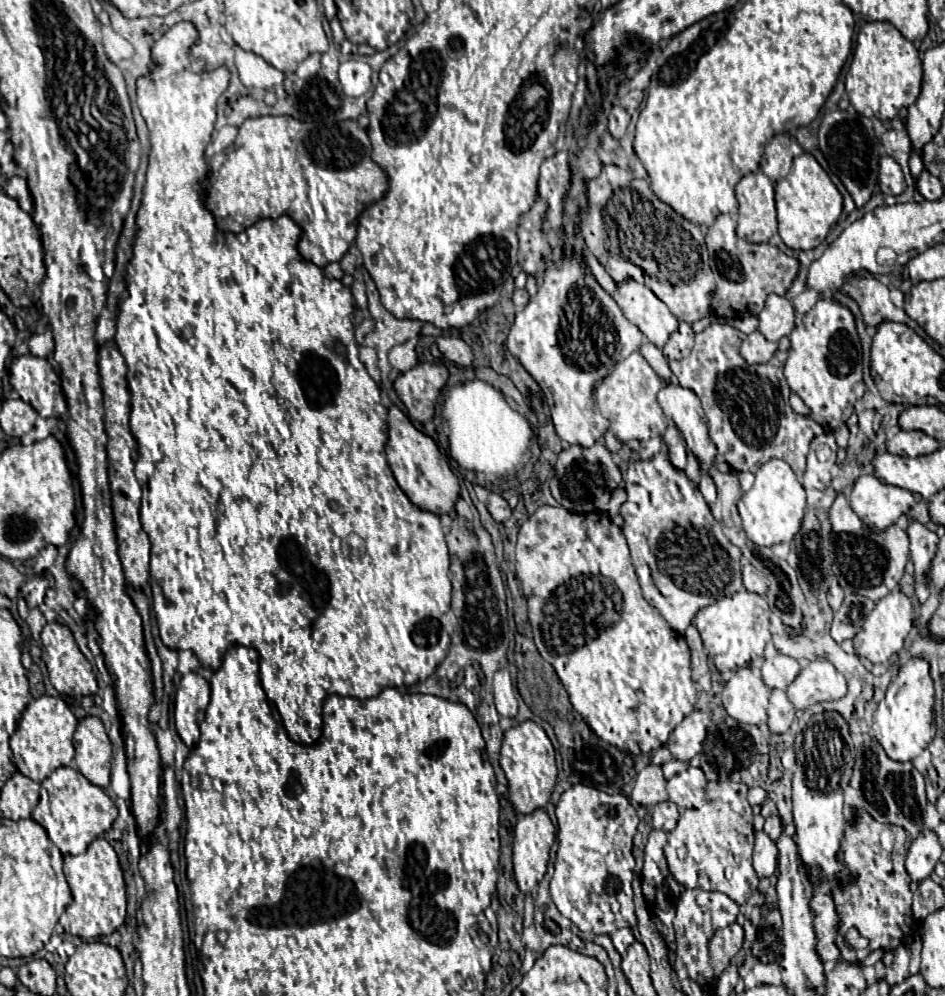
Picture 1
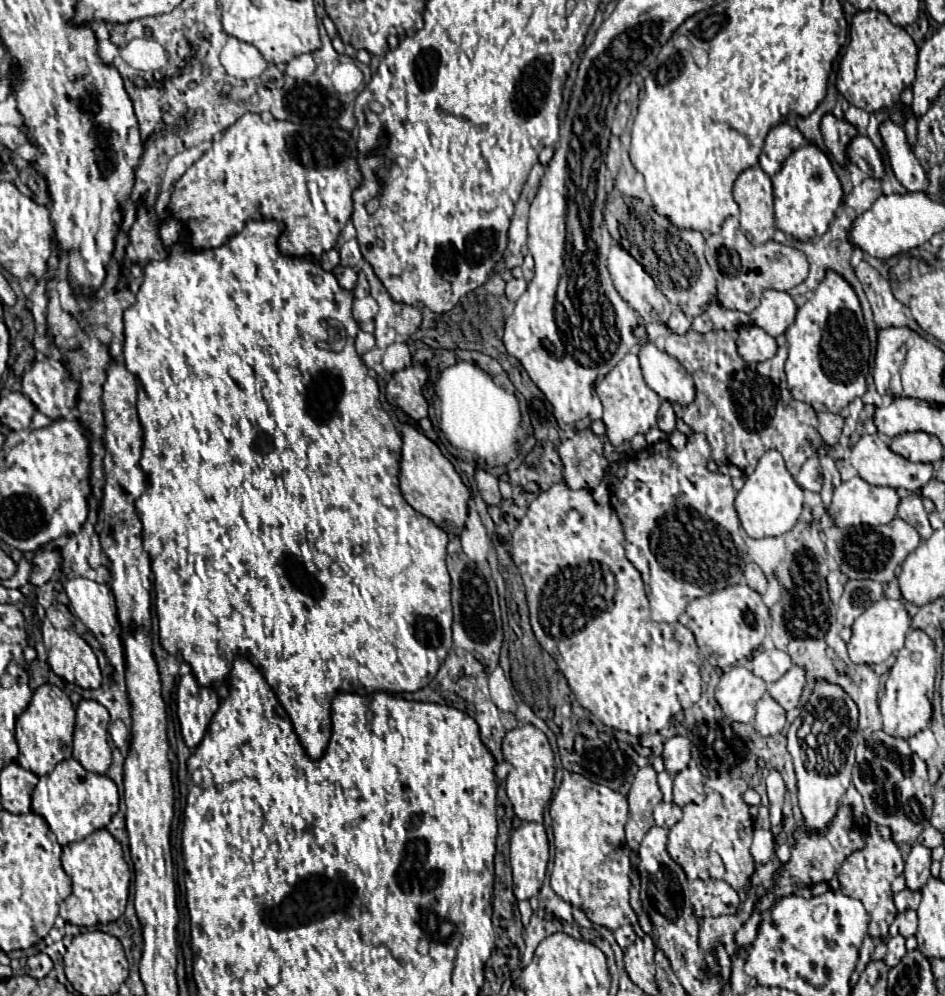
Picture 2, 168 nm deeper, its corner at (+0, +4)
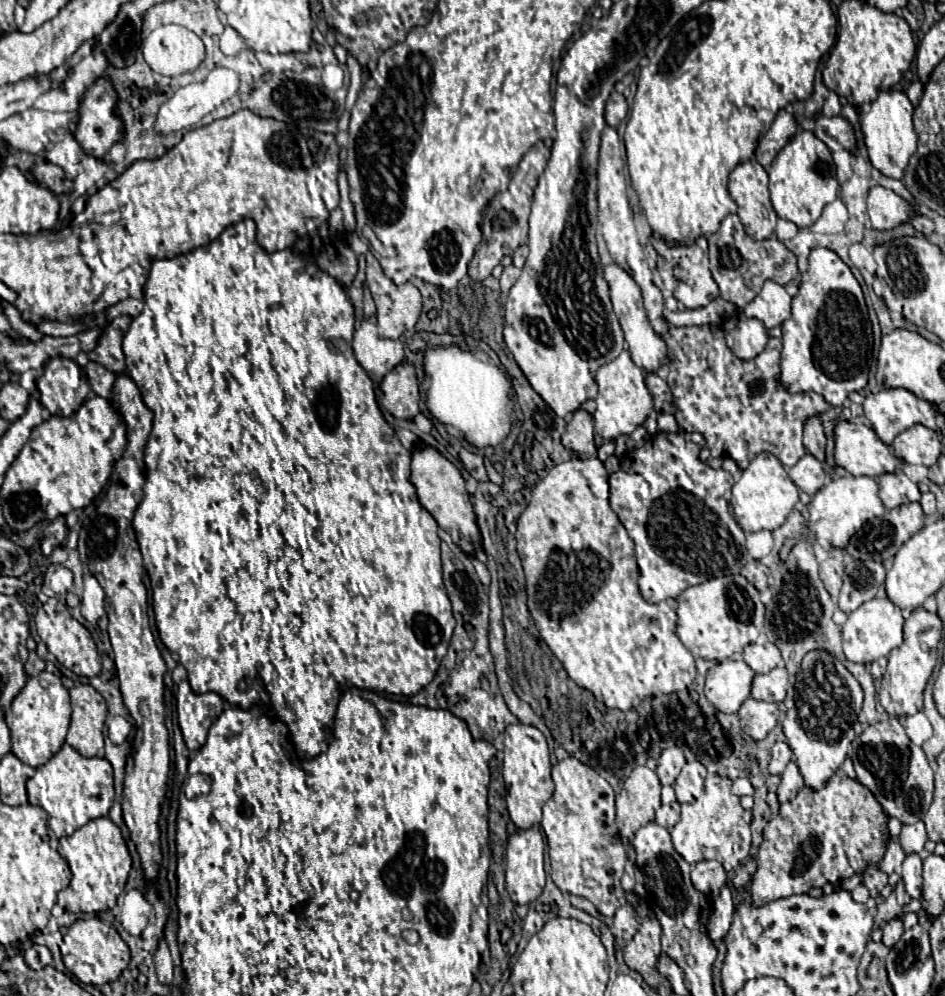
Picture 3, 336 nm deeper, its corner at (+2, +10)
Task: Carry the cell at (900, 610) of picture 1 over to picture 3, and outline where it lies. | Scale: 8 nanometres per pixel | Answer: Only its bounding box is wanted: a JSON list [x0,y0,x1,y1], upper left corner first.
[843,598,903,664]

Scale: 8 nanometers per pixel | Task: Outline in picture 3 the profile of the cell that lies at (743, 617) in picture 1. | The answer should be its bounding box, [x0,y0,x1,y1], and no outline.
[677,574,765,660]

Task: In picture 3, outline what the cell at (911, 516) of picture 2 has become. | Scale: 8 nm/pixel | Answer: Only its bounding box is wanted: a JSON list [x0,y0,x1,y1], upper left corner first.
[879,472,921,508]

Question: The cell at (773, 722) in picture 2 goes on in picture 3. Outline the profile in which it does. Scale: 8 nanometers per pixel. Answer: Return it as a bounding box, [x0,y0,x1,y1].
[739,698,779,740]

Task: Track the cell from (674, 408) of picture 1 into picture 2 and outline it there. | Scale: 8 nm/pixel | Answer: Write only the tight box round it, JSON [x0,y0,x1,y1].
[633,324,693,406]

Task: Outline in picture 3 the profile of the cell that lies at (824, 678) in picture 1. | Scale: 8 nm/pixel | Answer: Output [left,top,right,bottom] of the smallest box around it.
[751,666,789,702]

